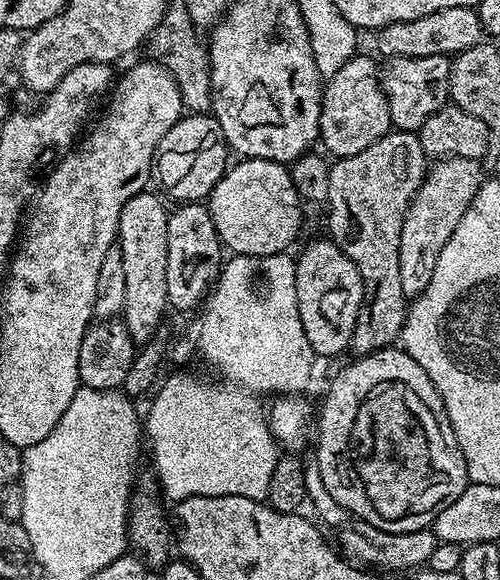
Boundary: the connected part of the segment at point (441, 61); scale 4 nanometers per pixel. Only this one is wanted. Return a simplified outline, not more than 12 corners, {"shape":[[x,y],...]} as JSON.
{"shape":[[393,55],[382,86],[393,128],[419,132],[449,102],[452,59]]}

